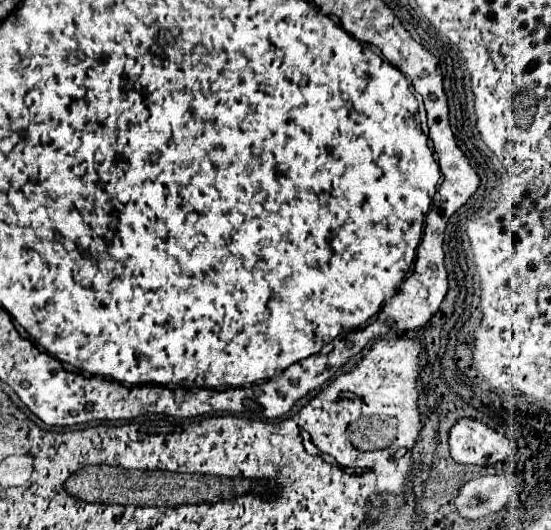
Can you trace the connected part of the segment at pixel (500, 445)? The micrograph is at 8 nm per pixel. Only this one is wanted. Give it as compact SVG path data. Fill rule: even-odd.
M459 419L449 431L449 449L455 463L489 465L515 455L515 443L475 419Z

